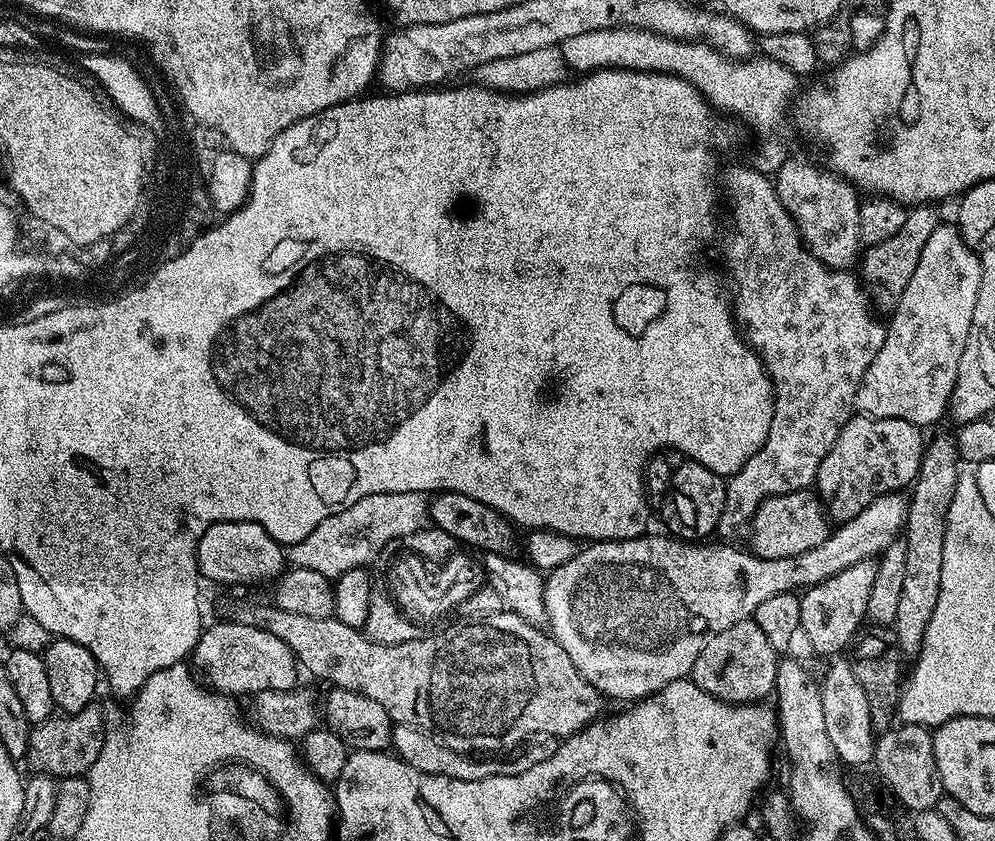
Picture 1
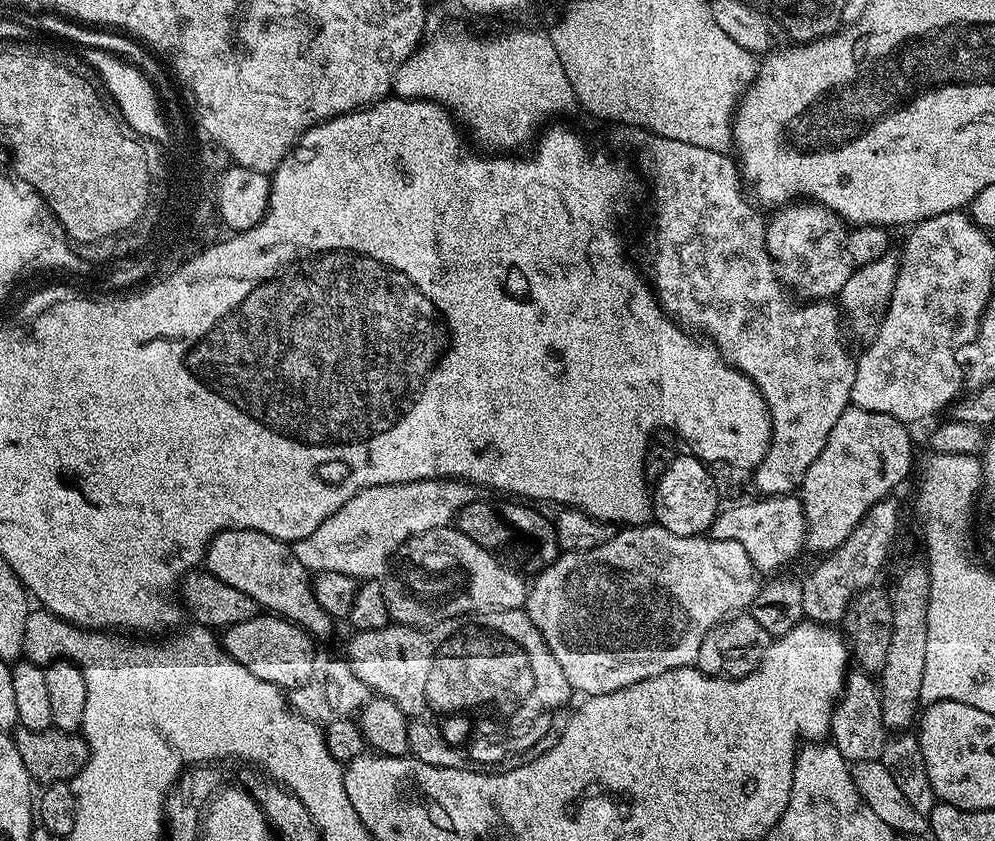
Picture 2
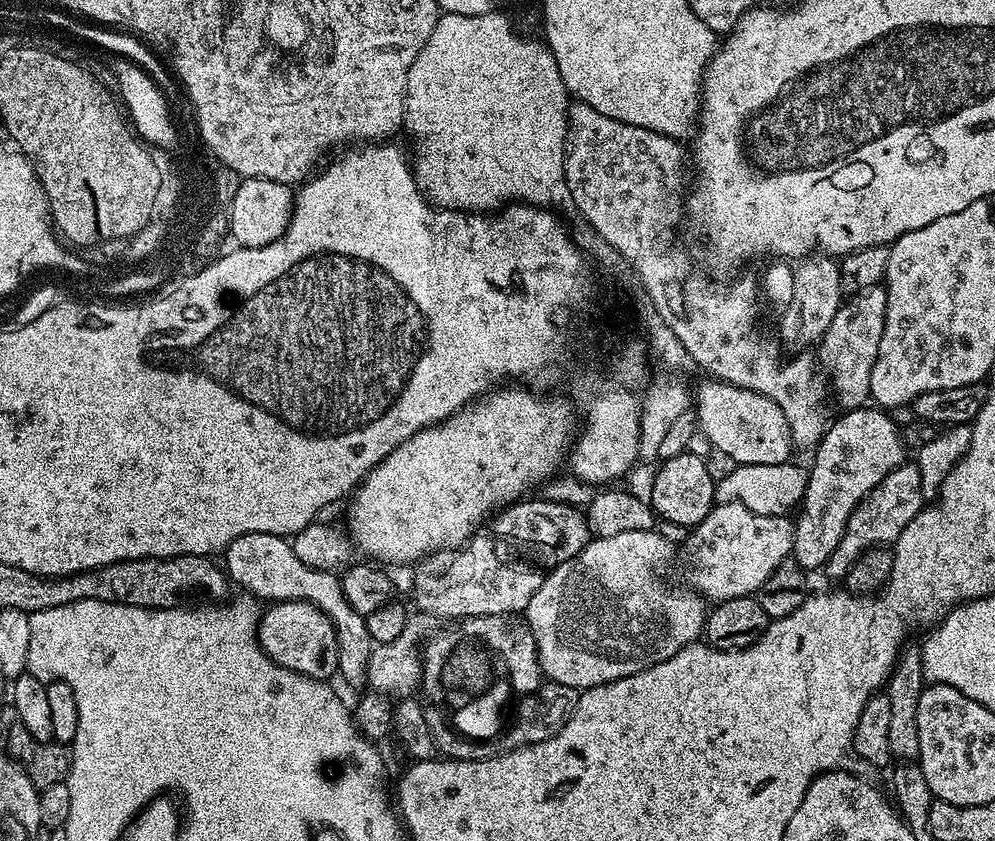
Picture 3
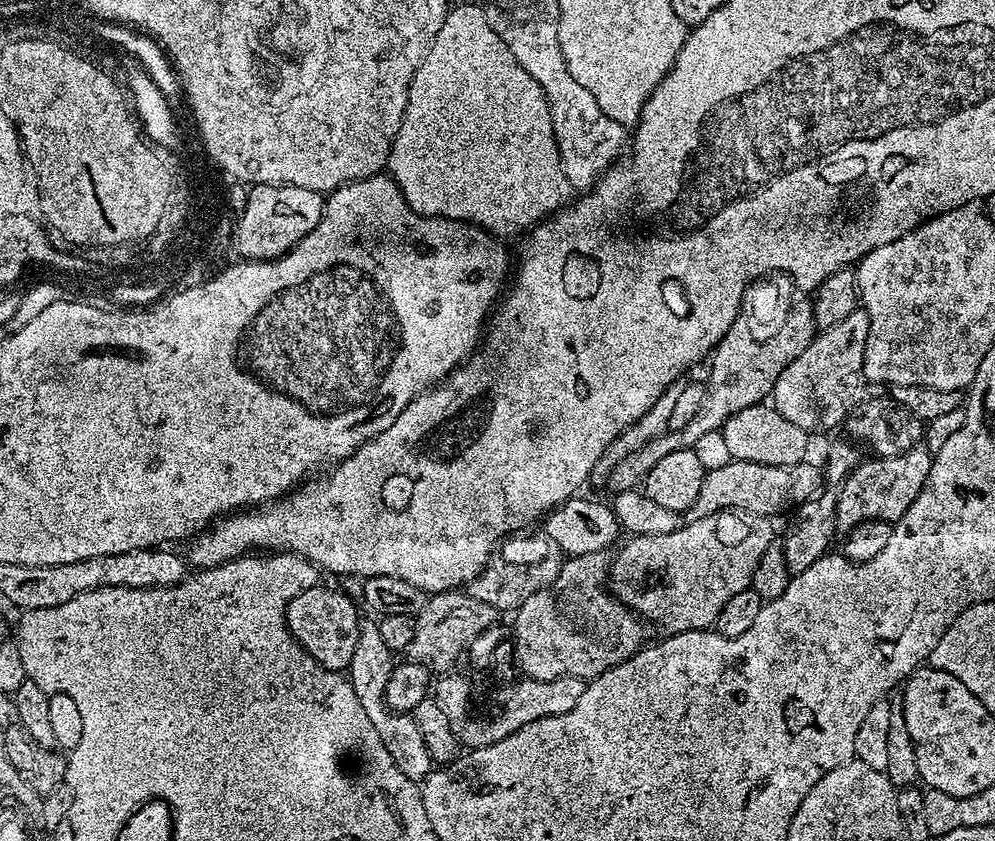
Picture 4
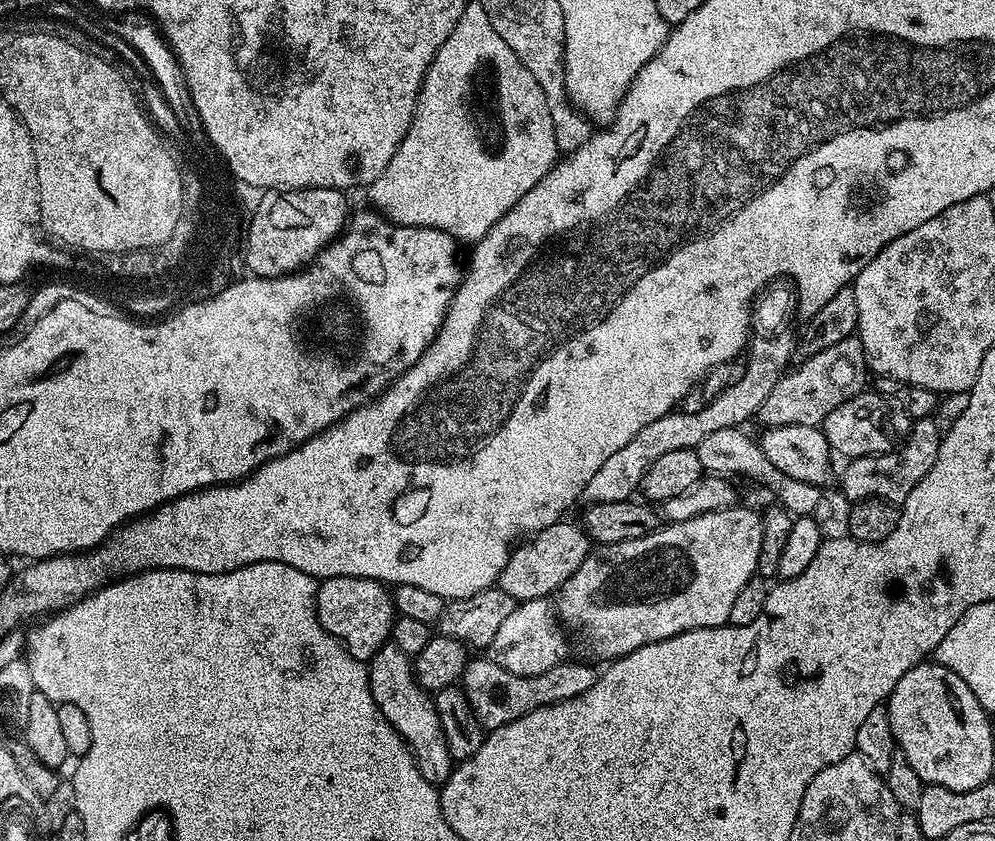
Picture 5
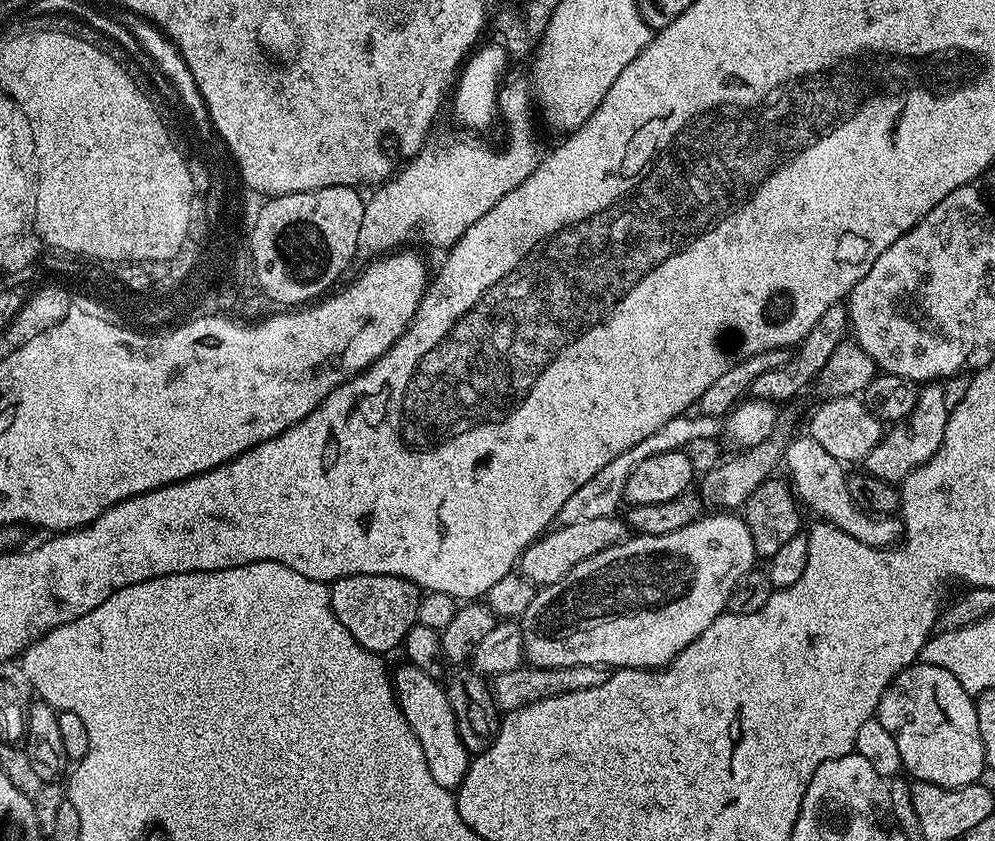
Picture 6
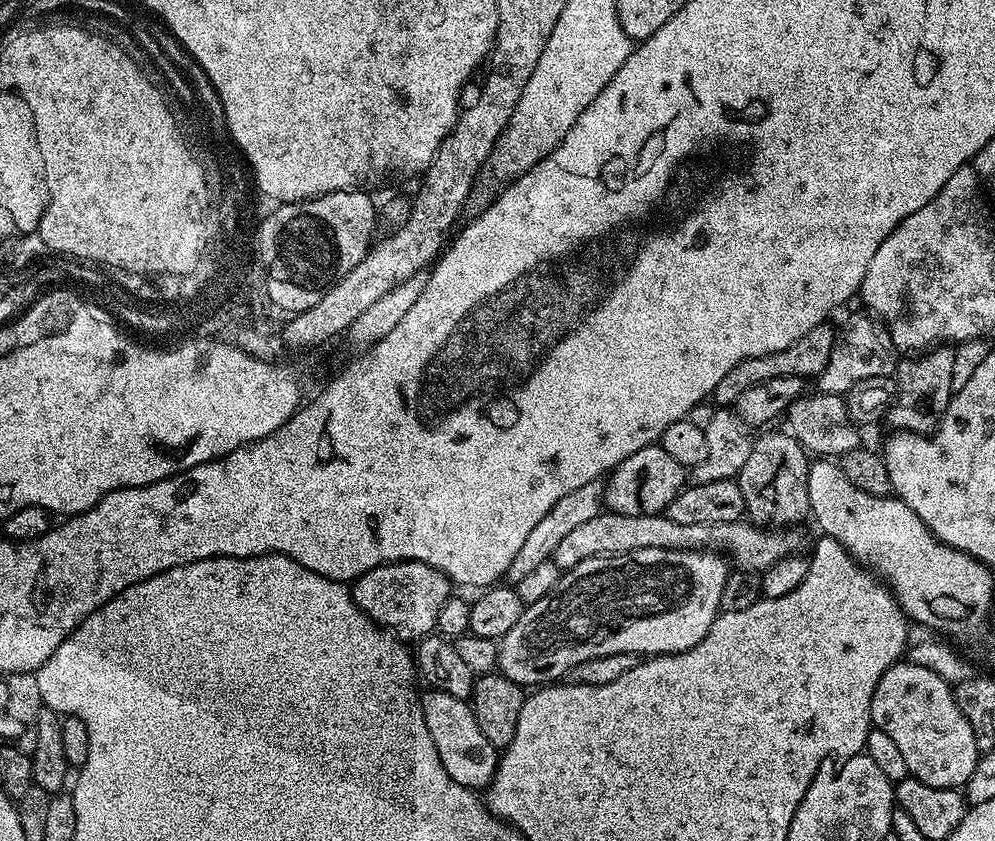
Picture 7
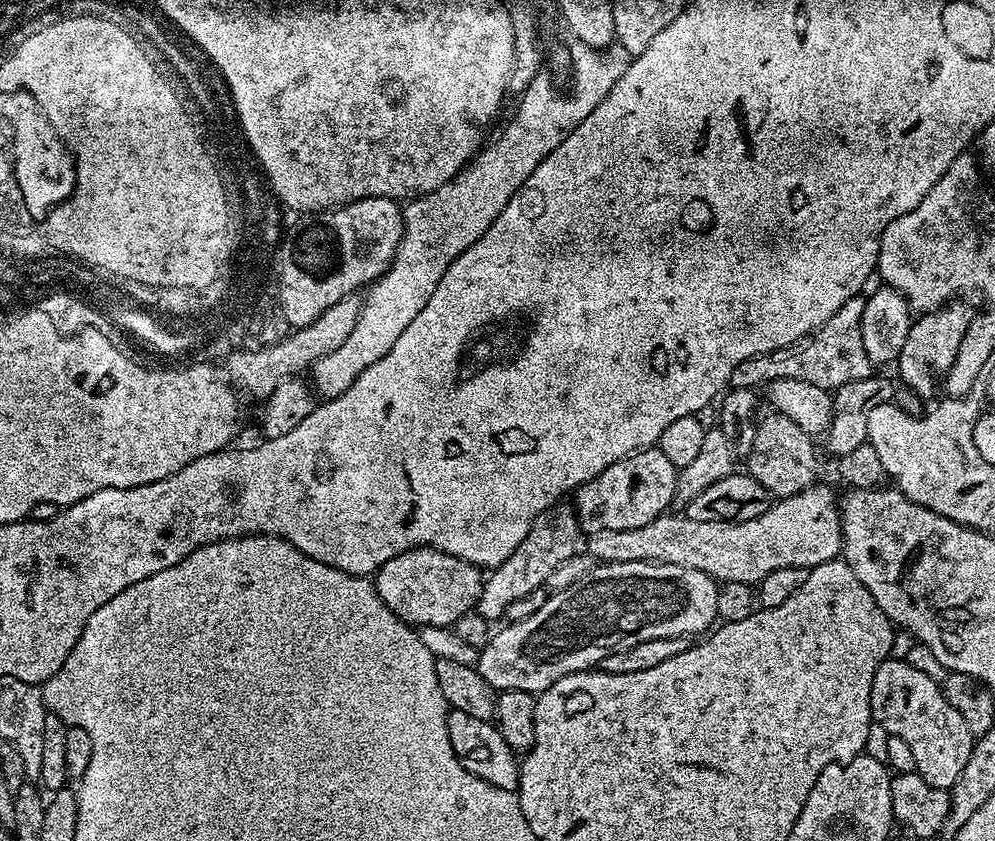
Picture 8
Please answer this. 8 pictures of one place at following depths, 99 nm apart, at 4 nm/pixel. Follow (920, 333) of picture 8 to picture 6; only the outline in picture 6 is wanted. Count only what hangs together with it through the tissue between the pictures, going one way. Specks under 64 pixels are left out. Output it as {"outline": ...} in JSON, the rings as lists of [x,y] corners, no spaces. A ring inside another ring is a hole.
{"outline":[[[928,382],[918,391],[917,401],[907,417],[893,423],[883,433],[876,446],[862,461],[863,471],[872,476],[882,478],[888,484],[899,485],[915,468],[920,468],[942,446],[942,438],[946,434],[946,422],[949,409],[946,406],[946,394],[943,383]],[[892,428],[892,429],[890,429]]]}

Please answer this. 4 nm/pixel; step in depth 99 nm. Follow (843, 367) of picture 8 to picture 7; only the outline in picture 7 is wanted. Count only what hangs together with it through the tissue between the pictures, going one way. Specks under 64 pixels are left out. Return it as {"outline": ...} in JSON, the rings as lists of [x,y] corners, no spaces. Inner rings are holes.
{"outline":[[[825,322],[814,330],[810,330],[810,334],[802,334],[802,338],[798,338],[798,342],[794,342],[794,346],[786,346],[786,350],[778,350],[774,354],[766,354],[758,358],[746,358],[742,362],[738,362],[718,382],[718,386],[715,387],[712,395],[713,401],[716,400],[715,403],[719,407],[728,408],[735,405],[742,392],[752,388],[753,385],[772,380],[772,378],[798,377],[803,380],[809,379],[808,376],[816,378],[826,366],[826,362],[830,362],[830,352],[836,341],[836,332],[830,325],[831,323]]]}

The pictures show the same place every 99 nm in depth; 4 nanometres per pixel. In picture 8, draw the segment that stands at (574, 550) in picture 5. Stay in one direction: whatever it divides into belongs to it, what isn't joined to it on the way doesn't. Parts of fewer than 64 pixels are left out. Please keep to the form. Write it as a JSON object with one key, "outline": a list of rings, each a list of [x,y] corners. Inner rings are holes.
{"outline":[[[823,482],[811,484],[794,494],[777,499],[757,520],[723,520],[722,522],[694,522],[686,514],[672,516],[665,514],[646,522],[646,526],[634,530],[606,530],[587,537],[586,552],[600,562],[636,562],[652,560],[655,564],[673,564],[702,570],[717,582],[729,580],[753,586],[759,585],[766,574],[783,568],[814,569],[837,559],[844,547],[844,531],[841,528],[841,509],[838,507],[838,496],[831,492]]]}

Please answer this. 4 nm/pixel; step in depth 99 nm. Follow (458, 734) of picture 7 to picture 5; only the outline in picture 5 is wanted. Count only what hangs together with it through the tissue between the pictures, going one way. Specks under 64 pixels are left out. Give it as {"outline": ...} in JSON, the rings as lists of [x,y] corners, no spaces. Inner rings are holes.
{"outline":[[[389,642],[377,650],[367,669],[370,690],[378,710],[388,725],[412,749],[422,778],[426,778],[426,782],[431,784],[443,786],[452,772],[454,761],[442,734],[442,722],[438,718],[435,699],[416,679],[413,661],[402,650],[398,650],[395,644]]]}

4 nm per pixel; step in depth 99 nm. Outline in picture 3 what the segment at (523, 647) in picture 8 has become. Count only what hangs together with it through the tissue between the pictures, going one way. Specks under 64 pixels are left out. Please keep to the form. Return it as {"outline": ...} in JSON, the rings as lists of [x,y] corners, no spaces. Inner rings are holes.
{"outline":[[[738,502],[716,504],[702,523],[691,529],[688,560],[692,563],[692,584],[705,601],[719,602],[751,596],[792,555],[794,524],[787,515],[766,517],[754,514]]]}

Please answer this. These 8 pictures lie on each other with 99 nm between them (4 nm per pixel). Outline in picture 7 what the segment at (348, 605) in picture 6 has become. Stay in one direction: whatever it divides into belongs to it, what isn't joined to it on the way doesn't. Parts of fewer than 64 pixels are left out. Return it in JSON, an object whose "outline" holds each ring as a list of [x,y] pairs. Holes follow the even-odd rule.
{"outline":[[[395,560],[393,564],[383,564],[356,580],[351,581],[352,600],[374,623],[391,632],[397,640],[416,642],[429,635],[437,627],[439,611],[443,604],[453,595],[454,585],[446,574],[434,570],[434,566],[417,560]]]}

